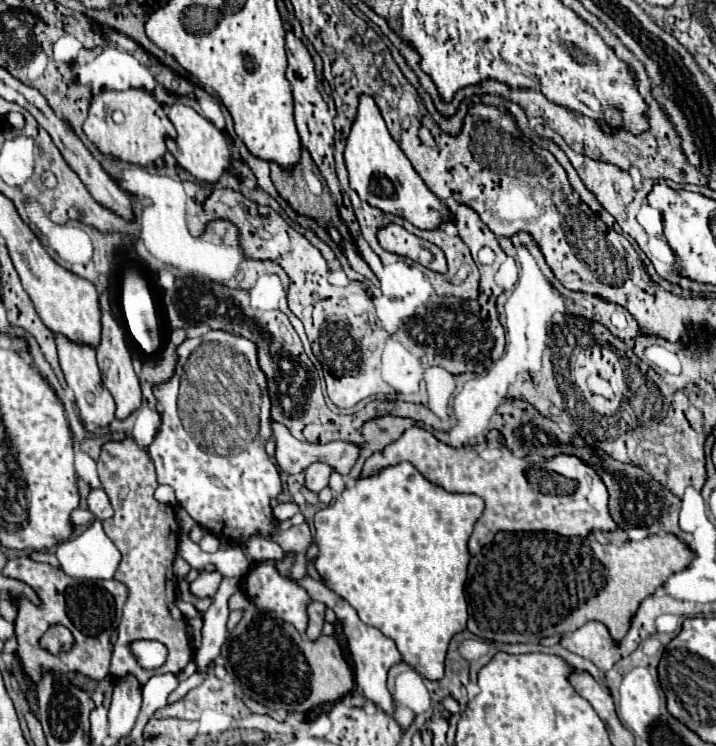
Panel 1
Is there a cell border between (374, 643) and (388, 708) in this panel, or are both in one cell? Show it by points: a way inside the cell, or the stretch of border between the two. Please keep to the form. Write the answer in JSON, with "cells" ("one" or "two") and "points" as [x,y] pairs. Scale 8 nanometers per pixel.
{"cells":"one","points":[[387,706]]}

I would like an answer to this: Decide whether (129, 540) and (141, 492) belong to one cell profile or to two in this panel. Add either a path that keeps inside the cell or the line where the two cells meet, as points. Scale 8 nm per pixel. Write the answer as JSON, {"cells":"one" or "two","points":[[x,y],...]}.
{"cells":"one","points":[[135,516]]}

